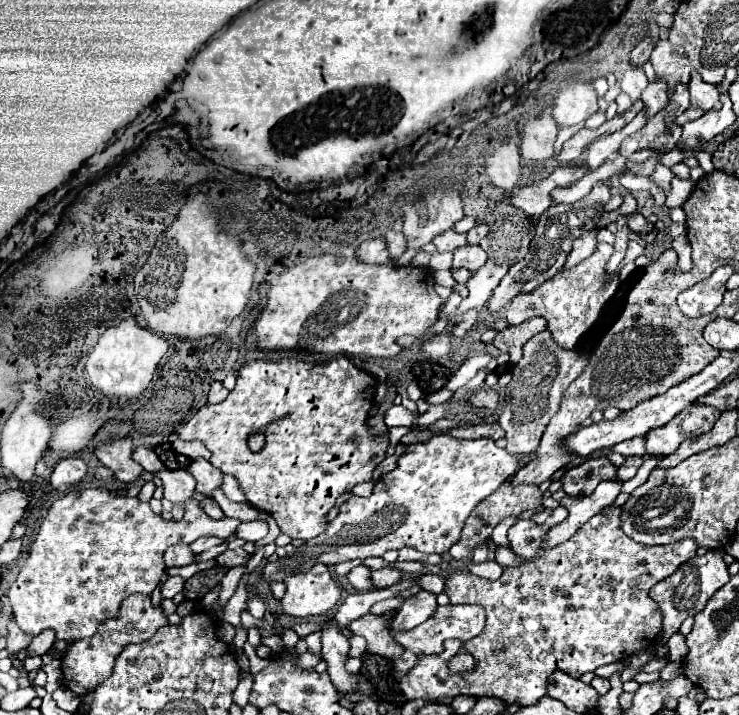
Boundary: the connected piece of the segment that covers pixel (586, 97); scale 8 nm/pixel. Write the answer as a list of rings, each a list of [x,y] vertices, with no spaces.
[[[572,84],[566,86],[554,104],[552,116],[558,128],[576,126],[586,122],[592,114],[598,112],[598,96],[592,84]]]

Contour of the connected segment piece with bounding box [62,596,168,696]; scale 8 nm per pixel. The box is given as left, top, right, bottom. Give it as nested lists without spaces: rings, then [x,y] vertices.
[[[130,596],[128,600],[124,600],[120,614],[116,618],[106,620],[96,632],[96,636],[70,644],[66,656],[62,656],[62,674],[64,674],[66,688],[80,696],[92,692],[98,684],[102,684],[112,674],[116,656],[128,644],[138,644],[152,638],[156,630],[166,624],[168,624],[168,618],[162,614],[162,608],[154,606],[148,596]]]

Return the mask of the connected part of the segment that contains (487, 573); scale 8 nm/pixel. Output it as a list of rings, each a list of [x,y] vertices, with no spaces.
[[[482,562],[482,564],[470,564],[468,570],[476,576],[482,576],[482,578],[488,578],[488,580],[496,580],[502,572],[502,566],[498,562]]]

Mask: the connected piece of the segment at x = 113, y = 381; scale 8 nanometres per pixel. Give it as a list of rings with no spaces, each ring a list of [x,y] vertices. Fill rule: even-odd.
[[[124,320],[116,328],[108,328],[94,352],[88,356],[86,372],[90,376],[90,382],[94,388],[98,388],[104,396],[116,396],[116,398],[136,398],[142,390],[148,388],[154,370],[158,368],[158,362],[168,350],[168,342],[144,328],[140,328],[134,320]]]

